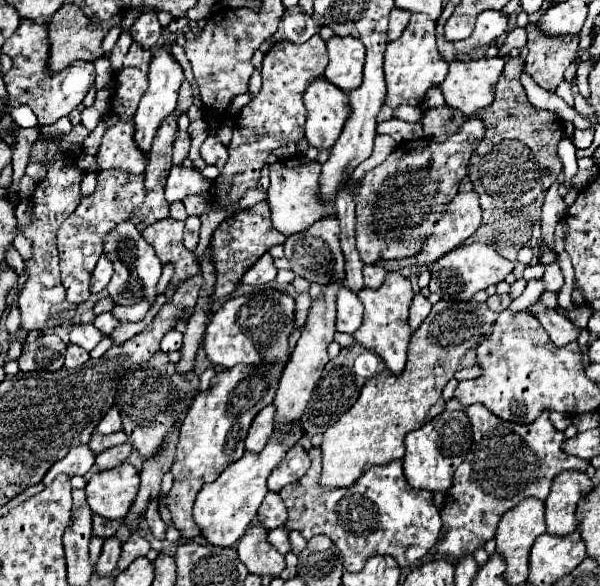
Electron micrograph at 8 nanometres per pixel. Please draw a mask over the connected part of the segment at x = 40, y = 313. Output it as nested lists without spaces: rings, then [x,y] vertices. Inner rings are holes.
[[[78,123],[68,135],[62,137],[60,143],[60,153],[56,155],[54,163],[48,167],[48,175],[46,179],[36,188],[32,195],[33,201],[33,221],[32,225],[26,229],[26,237],[32,241],[34,247],[34,255],[28,261],[28,281],[24,285],[24,291],[18,297],[18,305],[20,305],[20,313],[22,313],[22,327],[32,333],[32,331],[46,331],[48,323],[50,323],[50,309],[54,303],[62,303],[66,299],[66,289],[60,281],[60,271],[58,271],[58,249],[56,249],[56,231],[58,227],[64,223],[64,219],[68,219],[72,215],[72,211],[76,209],[76,205],[80,203],[80,181],[82,181],[82,171],[76,167],[74,161],[70,161],[68,157],[68,147],[72,143],[82,143],[84,137],[90,131]]]

